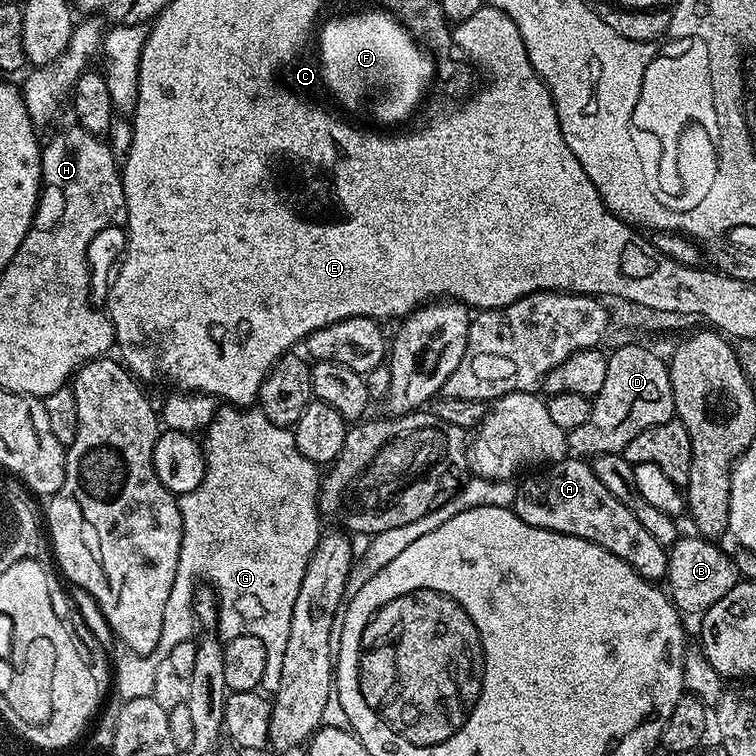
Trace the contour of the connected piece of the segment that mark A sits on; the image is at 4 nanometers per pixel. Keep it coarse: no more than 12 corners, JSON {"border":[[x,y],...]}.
{"border":[[567,458],[516,484],[522,522],[594,542],[643,580],[669,549]]}

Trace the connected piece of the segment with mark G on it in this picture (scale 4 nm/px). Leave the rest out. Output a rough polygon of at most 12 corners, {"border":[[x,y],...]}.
{"border":[[217,407],[178,500],[156,652],[219,630],[282,674],[322,535],[322,476],[293,429]]}

